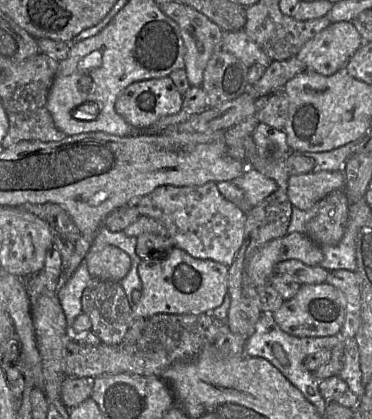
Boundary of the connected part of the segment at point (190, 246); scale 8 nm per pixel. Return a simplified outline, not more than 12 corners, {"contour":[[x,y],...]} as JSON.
{"contour":[[217,183],[162,185],[136,200],[175,247],[229,266],[246,214]]}

